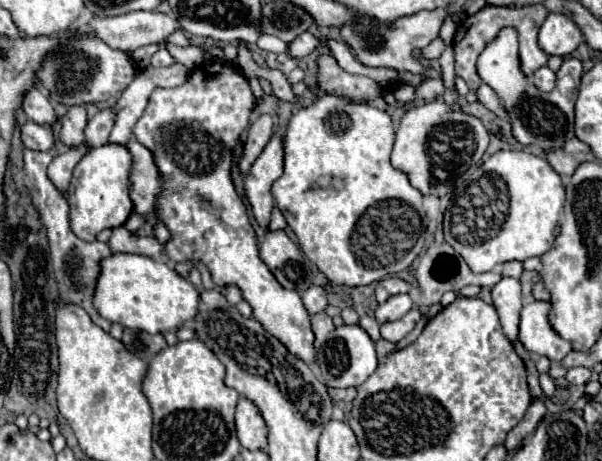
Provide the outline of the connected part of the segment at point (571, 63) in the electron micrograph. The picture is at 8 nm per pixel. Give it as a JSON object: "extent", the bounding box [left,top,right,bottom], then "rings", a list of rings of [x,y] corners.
{"extent":[478,27,582,155],"rings":[[[502,27],[498,35],[486,43],[484,51],[478,57],[478,75],[480,79],[490,85],[498,99],[502,101],[508,121],[512,123],[512,135],[518,143],[522,143],[528,149],[534,149],[542,155],[548,155],[550,151],[560,149],[566,141],[574,137],[574,103],[578,97],[578,85],[582,77],[582,61],[576,57],[564,59],[559,71],[554,89],[550,93],[544,93],[534,87],[534,83],[524,75],[520,67],[518,57],[518,33],[514,27]]]}

